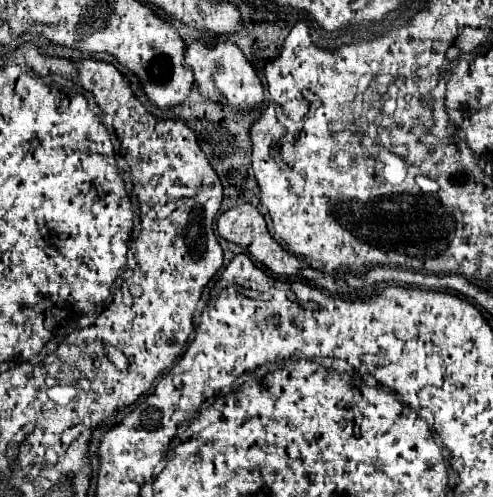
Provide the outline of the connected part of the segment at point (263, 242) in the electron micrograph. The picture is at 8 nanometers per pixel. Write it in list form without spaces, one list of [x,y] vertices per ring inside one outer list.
[[[240,204],[240,206],[226,210],[218,218],[218,232],[224,240],[246,248],[254,256],[254,260],[262,262],[270,272],[282,274],[282,276],[292,276],[292,254],[288,250],[284,250],[282,246],[278,246],[278,242],[274,242],[274,238],[270,236],[268,228],[266,228],[264,218],[260,216],[260,212],[252,204]]]

